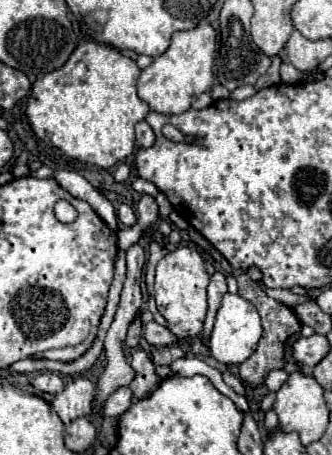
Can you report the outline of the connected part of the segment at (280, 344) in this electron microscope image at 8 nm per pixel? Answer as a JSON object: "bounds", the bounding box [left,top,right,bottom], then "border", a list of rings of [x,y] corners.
{"bounds":[236,272,302,388],"border":[[[242,272],[240,276],[236,276],[236,280],[238,280],[238,294],[256,306],[258,314],[262,316],[262,326],[264,326],[264,334],[262,334],[262,338],[258,342],[258,350],[246,362],[240,364],[240,378],[242,378],[242,382],[248,384],[248,386],[252,386],[252,388],[256,388],[256,386],[264,384],[264,378],[266,378],[266,374],[270,370],[284,368],[284,364],[286,364],[286,360],[284,360],[284,342],[292,334],[300,332],[302,322],[296,318],[296,314],[292,312],[292,308],[288,308],[286,304],[282,304],[282,302],[266,296],[266,292],[260,290],[258,284],[254,280],[250,280],[250,276],[246,272]]]}

